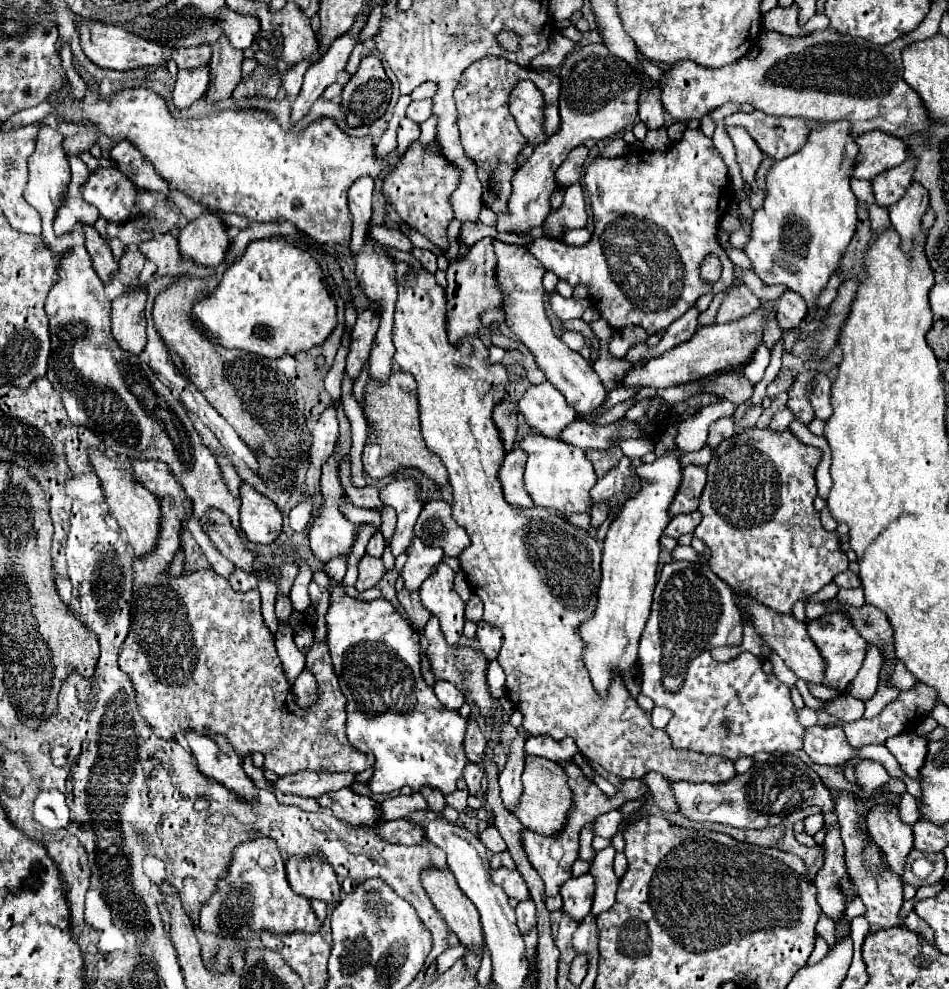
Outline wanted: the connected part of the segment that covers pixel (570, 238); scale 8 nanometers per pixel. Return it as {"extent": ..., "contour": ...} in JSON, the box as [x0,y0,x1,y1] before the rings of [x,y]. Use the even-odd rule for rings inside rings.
{"extent":[564,229,590,247],"contour":[[[572,229],[572,231],[566,231],[566,235],[564,235],[564,243],[572,245],[572,247],[584,245],[588,239],[590,239],[590,233],[586,229]]]}

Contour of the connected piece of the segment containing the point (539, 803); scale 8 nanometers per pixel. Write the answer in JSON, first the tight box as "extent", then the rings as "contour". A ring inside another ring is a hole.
{"extent":[514,755,572,837],"contour":[[[526,755],[526,767],[522,773],[522,783],[524,783],[524,793],[520,797],[520,805],[514,811],[514,817],[530,831],[540,833],[540,835],[548,835],[554,837],[556,833],[562,833],[568,813],[572,811],[572,791],[568,789],[568,775],[564,773],[564,769],[554,763],[548,761],[544,757],[532,757]]]}

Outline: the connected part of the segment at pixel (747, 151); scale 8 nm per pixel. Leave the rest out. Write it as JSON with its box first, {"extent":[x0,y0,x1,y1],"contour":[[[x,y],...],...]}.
{"extent":[726,127,762,185],"contour":[[[730,127],[726,129],[734,147],[736,147],[736,159],[738,159],[738,165],[740,165],[740,171],[742,171],[742,177],[748,185],[752,185],[756,181],[756,171],[762,163],[762,151],[760,147],[756,145],[756,141],[744,133],[746,129],[740,129],[740,127]]]}

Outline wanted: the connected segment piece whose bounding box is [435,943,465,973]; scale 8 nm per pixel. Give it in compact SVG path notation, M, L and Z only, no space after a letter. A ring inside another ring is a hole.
M461 943L448 949L435 960L437 972L444 973L464 954L465 947Z

